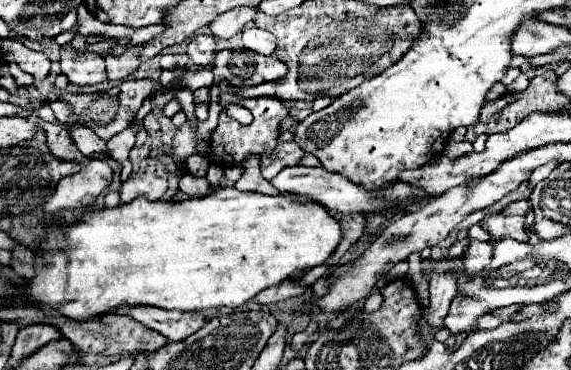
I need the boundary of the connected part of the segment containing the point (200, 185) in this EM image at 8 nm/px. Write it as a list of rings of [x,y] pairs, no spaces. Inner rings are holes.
[[[185,174],[179,180],[179,190],[187,196],[205,196],[205,194],[211,194],[211,184],[207,178],[197,178],[197,176]]]

